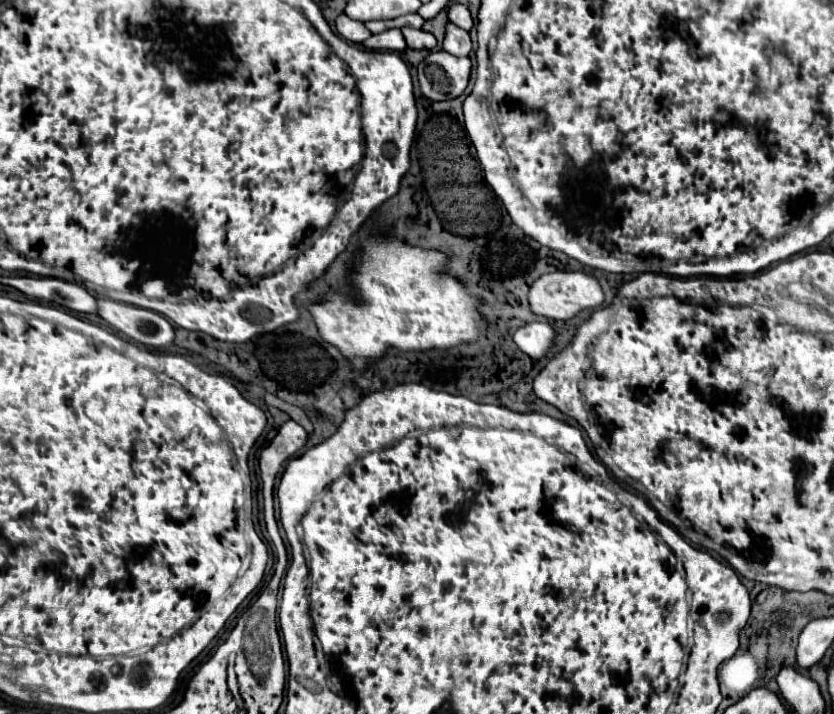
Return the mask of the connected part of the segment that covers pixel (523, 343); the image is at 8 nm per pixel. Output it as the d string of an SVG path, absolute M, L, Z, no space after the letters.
M548 322L526 324L518 328L514 334L516 346L534 360L544 358L550 352L550 348L554 346L554 338L556 338L556 332Z

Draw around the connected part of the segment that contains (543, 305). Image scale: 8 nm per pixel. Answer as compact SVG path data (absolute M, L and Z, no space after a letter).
M552 272L540 276L528 292L530 308L534 314L552 318L552 320L570 320L578 312L588 310L588 308L598 308L604 302L604 292L598 284L598 280L590 274L584 272Z

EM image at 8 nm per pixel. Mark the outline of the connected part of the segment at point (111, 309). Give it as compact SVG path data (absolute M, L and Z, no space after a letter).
M100 298L98 314L116 330L144 346L162 348L174 342L174 330L168 326L168 320L158 312Z

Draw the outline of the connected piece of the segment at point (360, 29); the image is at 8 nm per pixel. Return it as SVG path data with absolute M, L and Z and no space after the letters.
M340 14L340 16L336 18L336 30L338 30L338 34L340 34L344 40L354 42L354 44L362 44L366 38L372 36L370 30L368 30L362 22L352 20L352 18L348 18L346 14Z

